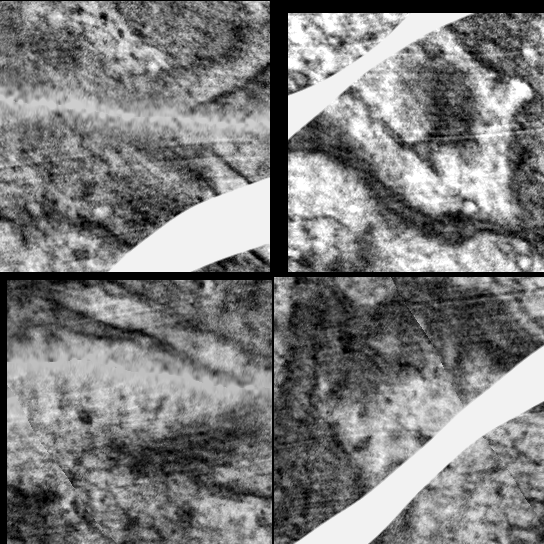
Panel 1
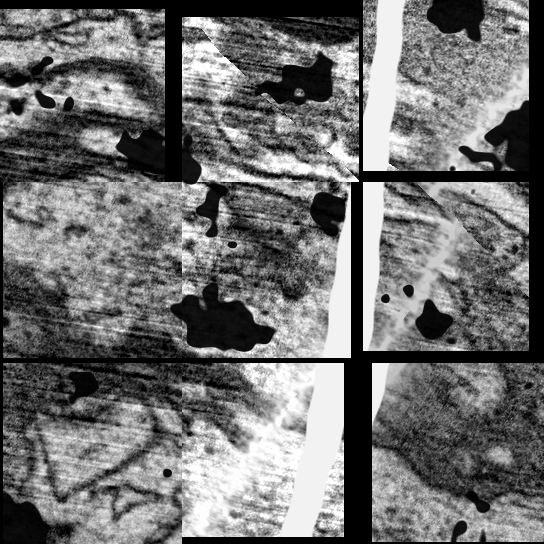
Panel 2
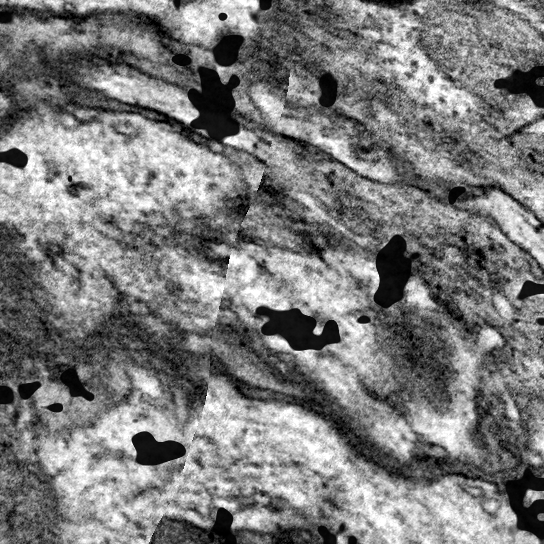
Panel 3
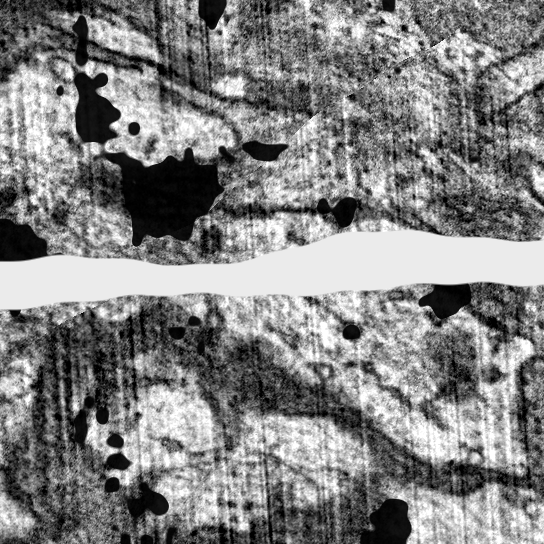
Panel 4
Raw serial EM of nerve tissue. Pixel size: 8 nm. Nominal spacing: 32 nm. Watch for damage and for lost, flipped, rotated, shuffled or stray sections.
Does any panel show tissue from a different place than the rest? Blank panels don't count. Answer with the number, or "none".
none

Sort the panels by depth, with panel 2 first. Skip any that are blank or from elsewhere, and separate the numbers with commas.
2, 3, 1, 4

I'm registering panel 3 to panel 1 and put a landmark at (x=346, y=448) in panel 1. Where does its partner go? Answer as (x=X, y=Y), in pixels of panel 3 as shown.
(x=51, y=472)

